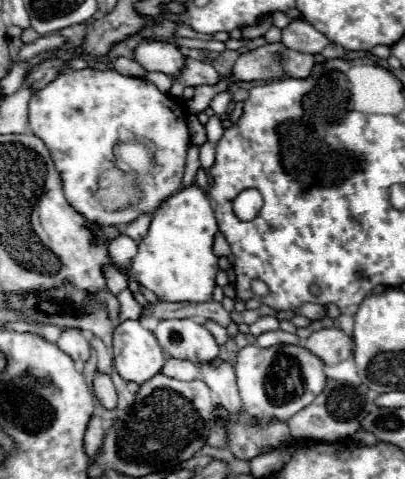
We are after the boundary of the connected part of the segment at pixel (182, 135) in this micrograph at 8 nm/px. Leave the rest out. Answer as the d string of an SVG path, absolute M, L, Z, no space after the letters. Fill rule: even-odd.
M65 70L45 88L33 92L29 100L29 126L31 132L45 142L53 164L61 174L67 202L89 222L99 224L99 228L129 224L143 212L151 214L165 198L183 186L183 170L189 148L187 112L180 102L169 94L159 92L143 78L123 76L117 70ZM117 128L129 130L137 140L153 142L159 148L155 154L159 170L153 176L155 186L145 186L145 200L139 208L109 212L93 198L99 174L111 160L111 150L105 150L109 140L103 140L97 146L95 136L111 136L111 130Z

